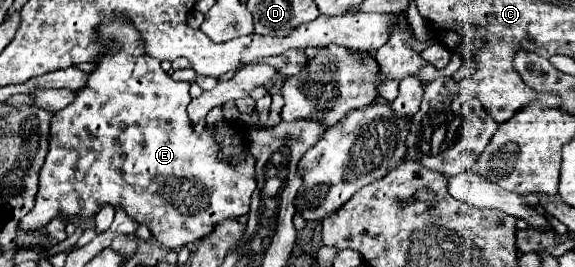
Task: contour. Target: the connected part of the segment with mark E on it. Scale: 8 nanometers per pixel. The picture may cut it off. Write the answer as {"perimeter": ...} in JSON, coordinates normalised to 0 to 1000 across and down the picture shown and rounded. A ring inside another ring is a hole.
{"perimeter":[[[195,75],[195,82],[181,82],[177,105],[174,105],[174,142],[177,150],[191,150],[198,172],[191,172],[191,202],[184,202],[174,232],[167,232],[167,262],[157,270],[153,285],[153,322],[136,337],[132,345],[132,367],[122,397],[101,412],[90,442],[90,479],[87,479],[87,562],[83,562],[83,584],[80,584],[80,607],[70,637],[70,704],[66,704],[66,727],[63,727],[63,764],[59,779],[52,787],[52,801],[31,839],[38,869],[45,876],[59,876],[59,869],[70,869],[73,854],[80,854],[87,839],[87,824],[101,816],[104,831],[118,831],[122,809],[125,816],[163,816],[170,801],[170,787],[184,764],[191,764],[195,779],[212,779],[230,824],[237,824],[240,839],[250,839],[261,854],[264,884],[285,921],[285,929],[296,929],[296,936],[310,936],[317,929],[320,914],[327,906],[344,906],[351,899],[358,876],[369,876],[372,854],[390,831],[390,824],[400,824],[400,816],[417,816],[424,801],[431,801],[435,787],[435,734],[442,719],[442,697],[445,697],[445,644],[442,644],[442,584],[431,554],[431,532],[424,517],[424,464],[417,457],[417,487],[414,487],[414,464],[407,457],[379,457],[379,472],[372,472],[372,487],[386,509],[372,509],[365,479],[355,479],[355,502],[344,502],[337,494],[337,464],[334,449],[327,442],[327,419],[323,419],[323,397],[330,382],[330,307],[303,307],[278,247],[278,225],[271,217],[261,217],[261,210],[250,210],[250,187],[247,187],[247,142],[240,127],[240,112],[233,112],[233,97],[212,82],[212,75]],[[403,584],[414,584],[417,607],[403,614],[397,607]]]}

